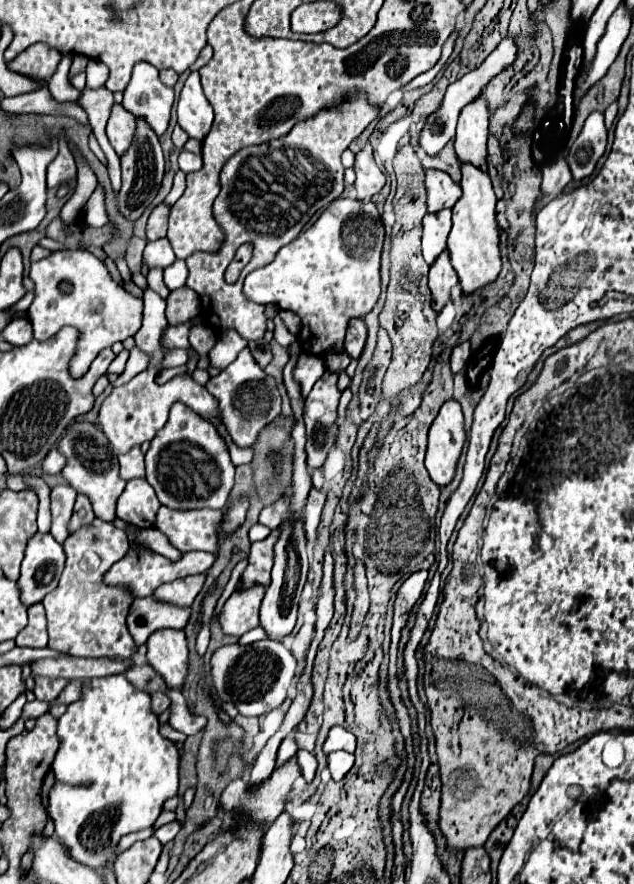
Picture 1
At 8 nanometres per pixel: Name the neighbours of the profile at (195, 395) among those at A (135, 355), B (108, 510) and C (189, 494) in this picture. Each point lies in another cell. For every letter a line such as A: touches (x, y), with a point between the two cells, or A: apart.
A: touches (131, 378)
B: touches (109, 440)
C: touches (169, 412)

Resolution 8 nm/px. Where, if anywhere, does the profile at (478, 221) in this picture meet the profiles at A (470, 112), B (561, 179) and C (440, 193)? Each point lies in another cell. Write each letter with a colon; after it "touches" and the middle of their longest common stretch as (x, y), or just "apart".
A: touches (473, 164)
B: apart
C: touches (459, 196)

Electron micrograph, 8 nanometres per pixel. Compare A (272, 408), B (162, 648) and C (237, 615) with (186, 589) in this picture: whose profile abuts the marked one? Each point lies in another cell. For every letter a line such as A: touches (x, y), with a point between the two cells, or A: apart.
A: apart
B: apart
C: apart

